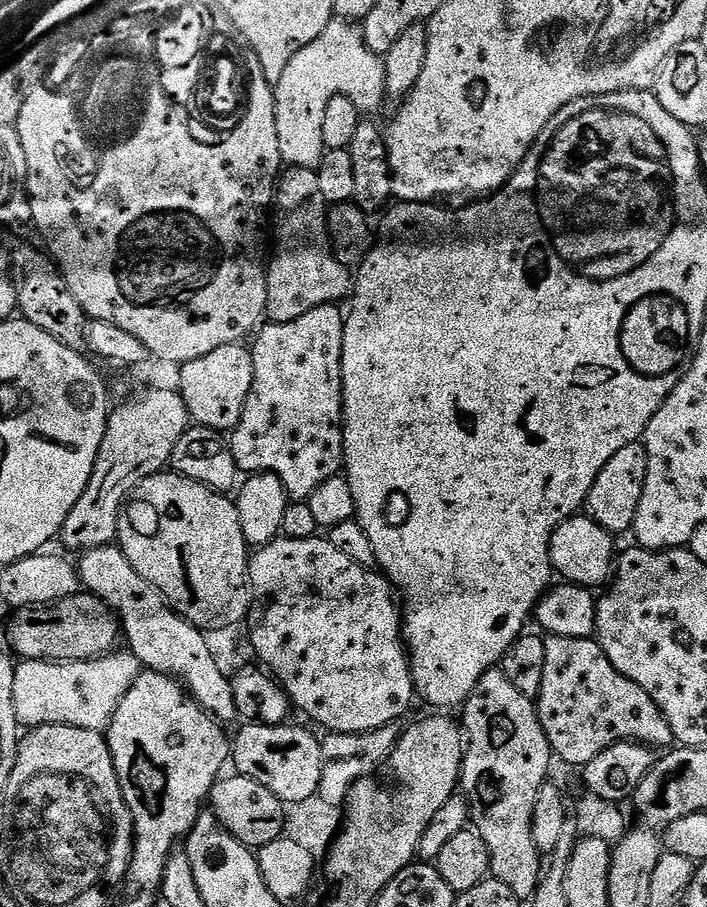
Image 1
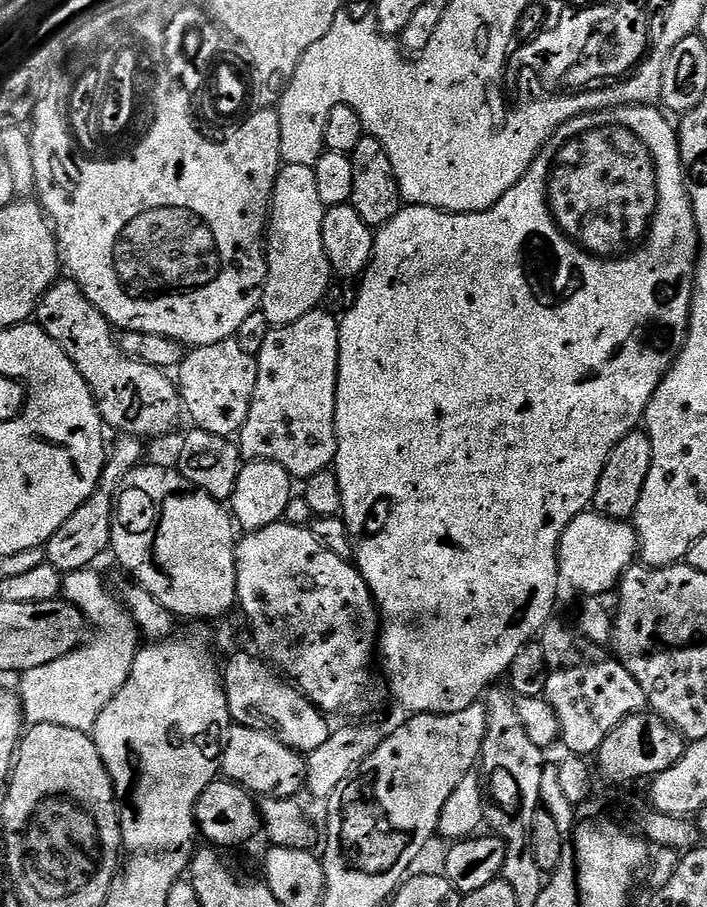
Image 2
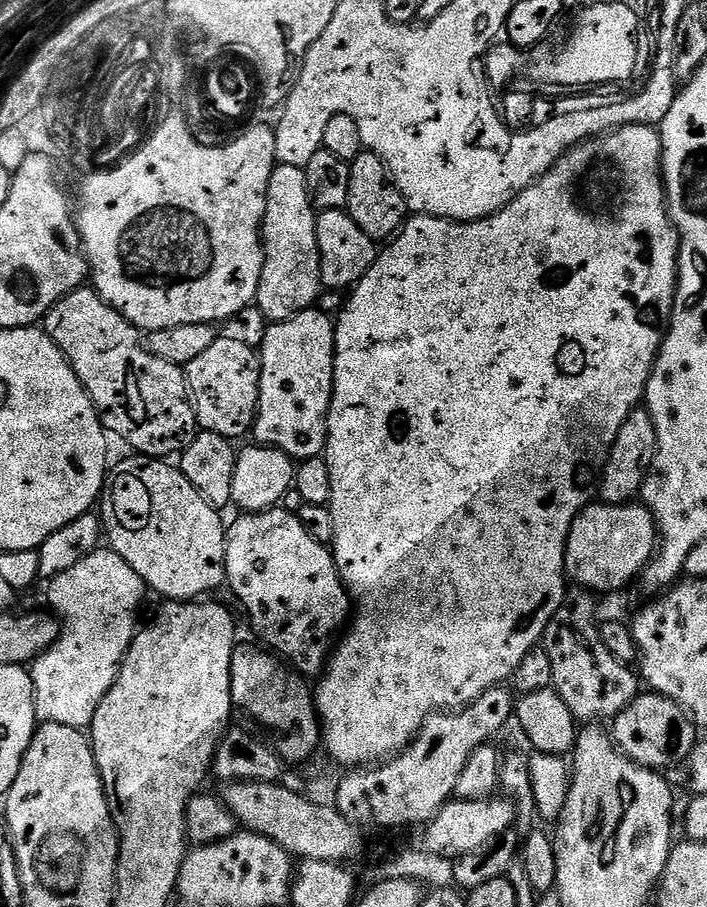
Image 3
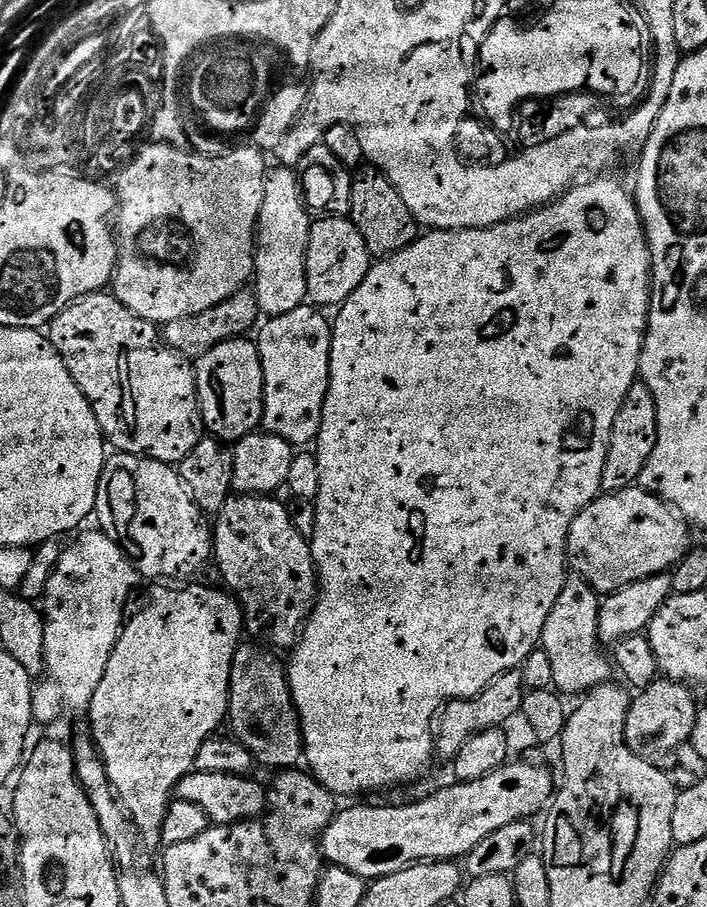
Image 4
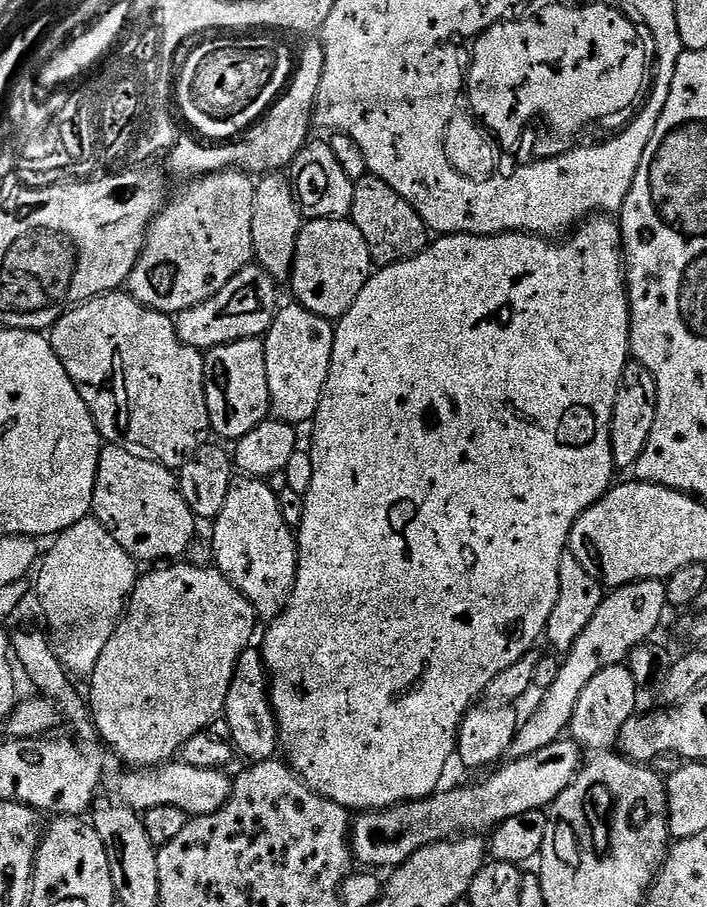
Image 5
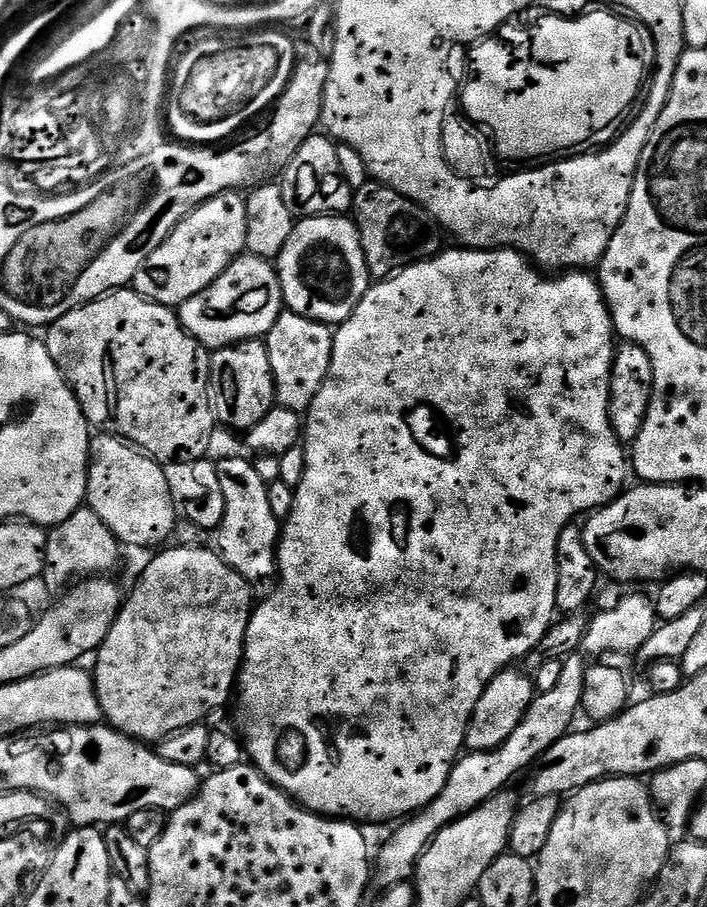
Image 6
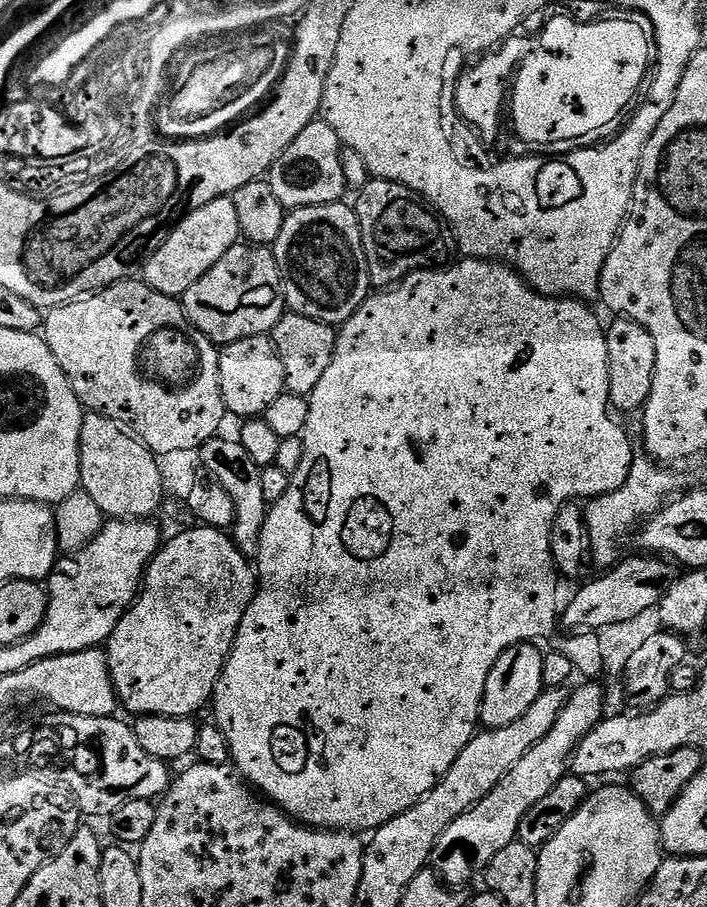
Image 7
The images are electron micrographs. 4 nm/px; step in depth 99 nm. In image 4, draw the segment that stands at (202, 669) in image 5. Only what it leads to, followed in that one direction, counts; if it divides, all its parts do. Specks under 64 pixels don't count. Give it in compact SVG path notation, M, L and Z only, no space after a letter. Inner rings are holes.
M192 584L189 588L172 588L176 586L156 586L148 605L129 619L120 631L118 642L114 646L114 654L110 654L110 662L106 662L106 674L102 674L102 682L98 682L98 690L94 690L94 698L86 710L86 720L90 725L93 740L96 741L96 749L100 752L100 759L106 766L106 774L110 778L120 805L127 812L128 817L136 824L136 829L145 838L156 838L160 835L160 827L166 818L168 805L174 799L174 793L180 787L180 781L193 771L198 758L198 750L202 750L202 742L206 742L217 731L220 723L225 723L228 715L228 687L230 686L230 674L236 649L242 643L242 637L246 632L246 617L239 600L227 591L219 592L216 588L203 588L200 584Z

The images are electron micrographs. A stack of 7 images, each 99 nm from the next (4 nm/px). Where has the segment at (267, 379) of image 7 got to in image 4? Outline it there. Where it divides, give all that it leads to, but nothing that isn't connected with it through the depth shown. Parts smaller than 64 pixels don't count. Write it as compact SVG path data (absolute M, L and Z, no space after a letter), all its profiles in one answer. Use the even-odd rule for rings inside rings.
M237 338L214 346L195 361L196 389L204 427L221 442L235 442L261 427L264 418L264 375L255 339Z

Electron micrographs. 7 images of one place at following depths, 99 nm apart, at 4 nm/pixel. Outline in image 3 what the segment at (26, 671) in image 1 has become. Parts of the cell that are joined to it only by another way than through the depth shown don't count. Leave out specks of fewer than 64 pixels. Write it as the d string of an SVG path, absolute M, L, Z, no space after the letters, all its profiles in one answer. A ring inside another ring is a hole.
M111 550L91 552L82 558L82 562L78 562L78 566L70 566L70 570L51 577L50 584L53 598L60 603L60 636L30 665L36 719L45 724L61 724L84 730L91 725L110 686L114 686L120 663L124 661L128 647L136 637L136 615L140 612L140 599L146 593L146 585L144 579L118 553Z

